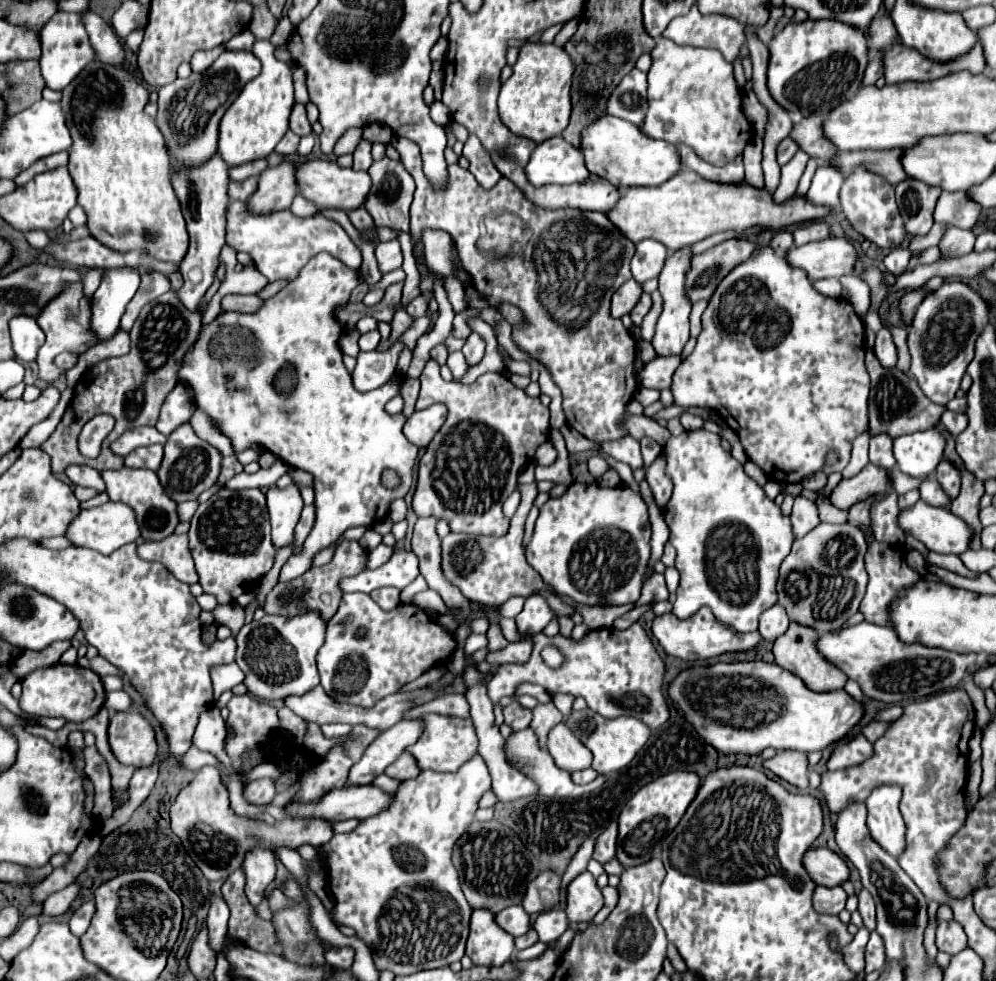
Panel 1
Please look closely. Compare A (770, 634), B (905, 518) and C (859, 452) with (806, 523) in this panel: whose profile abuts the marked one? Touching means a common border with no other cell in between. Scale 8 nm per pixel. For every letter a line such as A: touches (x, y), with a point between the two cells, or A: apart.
A: apart
B: apart
C: apart

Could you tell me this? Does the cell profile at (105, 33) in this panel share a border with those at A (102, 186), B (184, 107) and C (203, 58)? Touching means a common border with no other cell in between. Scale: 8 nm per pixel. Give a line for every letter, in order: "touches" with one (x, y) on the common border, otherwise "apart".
A: touches (109, 64)
B: apart
C: apart

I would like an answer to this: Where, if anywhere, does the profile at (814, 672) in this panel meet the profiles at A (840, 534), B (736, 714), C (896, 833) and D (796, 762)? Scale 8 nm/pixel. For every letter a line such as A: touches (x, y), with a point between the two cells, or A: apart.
A: touches (806, 625)
B: touches (803, 680)
C: apart
D: apart

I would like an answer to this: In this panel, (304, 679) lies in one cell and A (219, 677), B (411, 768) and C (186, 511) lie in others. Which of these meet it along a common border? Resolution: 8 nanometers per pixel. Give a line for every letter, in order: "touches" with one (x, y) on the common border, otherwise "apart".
A: touches (241, 670)
B: apart
C: apart

